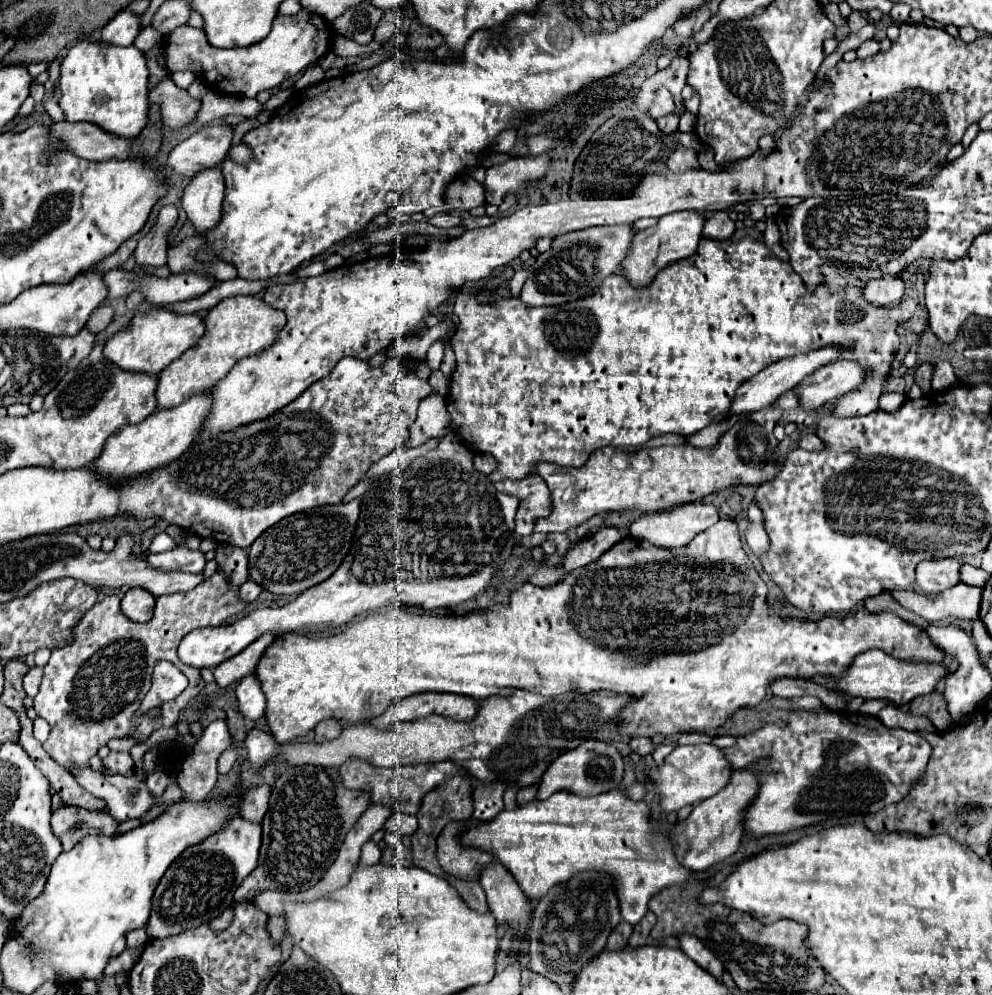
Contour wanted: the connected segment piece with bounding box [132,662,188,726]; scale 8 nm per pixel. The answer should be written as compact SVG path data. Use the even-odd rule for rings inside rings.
M158 662L158 666L154 668L154 674L152 674L152 688L146 694L146 698L142 700L140 710L134 714L132 724L136 726L140 716L146 714L150 708L162 706L164 702L174 700L186 686L188 686L188 680L184 678L184 674L174 664Z

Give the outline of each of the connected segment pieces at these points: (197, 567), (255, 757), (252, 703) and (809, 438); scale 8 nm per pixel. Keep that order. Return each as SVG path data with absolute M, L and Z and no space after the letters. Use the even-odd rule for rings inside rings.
M176 546L168 552L160 554L148 554L146 560L150 560L150 566L154 568L168 568L168 570L190 570L194 574L202 572L206 566L206 558L202 550L188 550L184 546Z
M258 728L250 730L250 734L246 736L246 750L248 750L248 758L254 768L264 766L276 754L278 746L280 744L274 740L272 734L262 732Z
M256 674L244 676L240 680L240 684L236 686L236 696L240 702L240 710L246 718L258 720L264 716L264 692Z
M812 431L800 436L798 446L804 450L822 450L822 440Z

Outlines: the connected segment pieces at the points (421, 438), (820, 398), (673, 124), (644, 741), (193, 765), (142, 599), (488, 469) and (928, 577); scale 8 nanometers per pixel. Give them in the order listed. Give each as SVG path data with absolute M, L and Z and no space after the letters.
M440 394L424 398L418 408L418 418L414 420L414 426L410 426L410 430L410 440L400 448L416 448L432 438L444 438L452 430L450 416L446 412L446 400Z
M836 360L806 376L794 390L802 410L818 410L826 402L854 390L862 380L864 372L856 362Z
M668 114L666 118L658 118L656 120L656 124L658 124L658 128L660 128L660 132L664 134L664 136L670 136L670 134L674 134L676 130L678 130L678 116L674 116L674 114Z
M632 738L630 748L640 756L646 756L646 754L650 754L654 750L654 746L652 746L652 742L648 738Z
M214 720L204 730L194 748L176 766L176 780L186 792L186 800L204 800L218 778L218 756L230 746L232 738L226 720Z
M130 588L122 598L122 612L132 622L148 622L154 616L156 598L144 588Z
M478 454L474 458L474 466L482 474L492 474L496 470L496 462L494 462L494 458L490 458L490 454Z
M960 558L920 562L916 568L916 588L924 594L940 594L960 584L962 564Z

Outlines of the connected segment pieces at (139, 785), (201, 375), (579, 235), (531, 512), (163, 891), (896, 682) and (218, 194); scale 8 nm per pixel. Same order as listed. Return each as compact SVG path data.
M74 766L70 774L76 782L92 792L94 796L106 800L108 814L114 816L116 822L126 822L130 818L140 818L154 806L154 798L150 796L144 780L138 776L104 776L90 766Z
M230 296L218 302L204 318L204 324L208 332L198 340L196 346L186 350L174 364L170 364L160 374L156 398L160 408L172 408L182 404L190 394L204 392L216 386L218 380L222 380L238 360L260 352L268 348L278 332L282 330L286 322L286 316L282 310L276 310L268 306L258 296Z
M630 224L594 226L556 236L552 248L536 258L532 272L524 282L520 300L526 306L560 306L594 294L604 278L618 272L632 238L634 230Z
M538 474L522 480L502 480L496 484L496 490L508 496L520 496L520 508L514 528L520 536L532 534L536 520L548 518L550 514L550 490Z
M236 816L214 836L186 848L170 864L154 892L152 914L144 926L146 934L150 938L168 938L198 928L200 924L208 924L210 920L220 916L230 906L234 890L258 866L261 838L260 824Z
M870 650L860 654L854 662L850 672L840 678L840 692L844 692L846 696L854 696L854 698L864 698L864 700L888 700L890 704L906 704L910 700L914 700L916 696L924 696L930 694L936 684L946 678L950 672L944 664L930 664L930 662L904 662L904 660L896 660L888 654L884 654L882 650Z
M218 166L196 174L182 196L182 208L198 234L218 226L222 218L222 202L224 178Z

